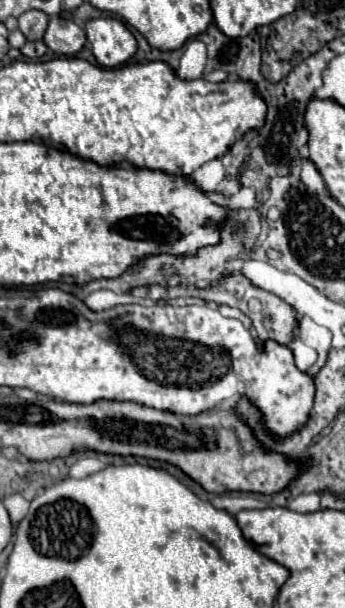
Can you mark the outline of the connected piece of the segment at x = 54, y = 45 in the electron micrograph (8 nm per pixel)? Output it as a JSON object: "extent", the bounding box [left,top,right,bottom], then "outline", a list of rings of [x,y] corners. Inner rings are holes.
{"extent":[43,16,85,56],"outline":[[[51,16],[43,42],[59,56],[73,56],[85,46],[85,30],[73,20]]]}

